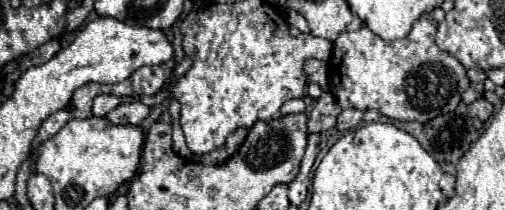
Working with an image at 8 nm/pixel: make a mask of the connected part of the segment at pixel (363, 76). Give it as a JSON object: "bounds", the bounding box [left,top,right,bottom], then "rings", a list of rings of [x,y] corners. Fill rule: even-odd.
{"bounds":[328,16,470,122],"rings":[[[422,16],[412,24],[412,30],[400,38],[400,40],[382,40],[374,32],[370,32],[368,26],[362,26],[356,32],[342,32],[334,40],[332,58],[328,60],[328,84],[330,92],[338,100],[342,108],[358,108],[358,110],[378,110],[382,116],[390,120],[416,120],[416,122],[428,122],[440,114],[448,114],[456,110],[456,106],[462,102],[462,92],[470,86],[470,80],[466,76],[466,68],[456,60],[452,54],[440,50],[434,42],[436,24],[432,18]]]}

